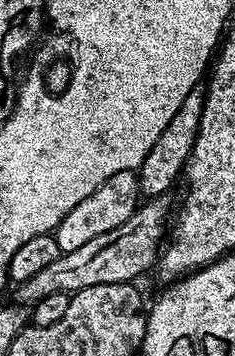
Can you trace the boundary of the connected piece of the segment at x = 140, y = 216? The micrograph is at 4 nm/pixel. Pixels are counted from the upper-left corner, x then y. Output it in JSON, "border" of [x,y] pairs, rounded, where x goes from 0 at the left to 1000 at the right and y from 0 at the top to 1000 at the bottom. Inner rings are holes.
{"border":[[[719,548],[638,556],[604,567],[583,596],[540,621],[523,621],[506,643],[472,643],[472,654],[421,654],[421,666],[362,680],[340,699],[264,705],[226,742],[149,767],[132,789],[68,798],[68,848],[89,857],[136,857],[200,834],[200,823],[238,817],[306,823],[370,812],[387,801],[566,795],[613,761],[634,761],[647,750],[655,758],[711,660],[711,629],[745,581],[728,562]]]}

